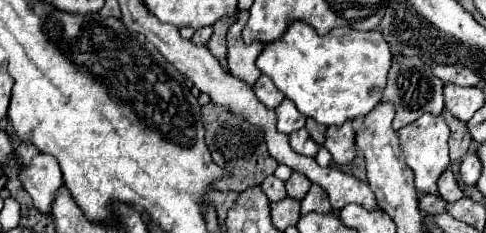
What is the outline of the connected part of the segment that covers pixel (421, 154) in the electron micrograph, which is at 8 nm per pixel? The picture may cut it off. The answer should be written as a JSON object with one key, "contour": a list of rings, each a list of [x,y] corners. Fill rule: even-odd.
{"contour":[[[430,113],[422,115],[418,121],[410,123],[410,127],[402,127],[398,131],[398,137],[400,137],[400,145],[402,145],[402,155],[404,155],[404,161],[406,165],[414,171],[414,177],[416,177],[416,189],[420,193],[432,193],[436,195],[438,193],[438,177],[448,169],[448,135],[450,135],[450,129],[446,125],[446,121],[442,119],[442,115],[434,117]]]}

